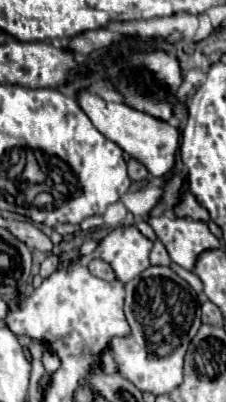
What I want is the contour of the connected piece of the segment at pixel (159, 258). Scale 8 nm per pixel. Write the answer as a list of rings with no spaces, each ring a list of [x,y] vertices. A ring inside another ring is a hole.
[[[160,239],[154,241],[154,249],[150,253],[150,265],[170,265],[172,259],[168,257],[168,251],[164,249],[164,243]]]

